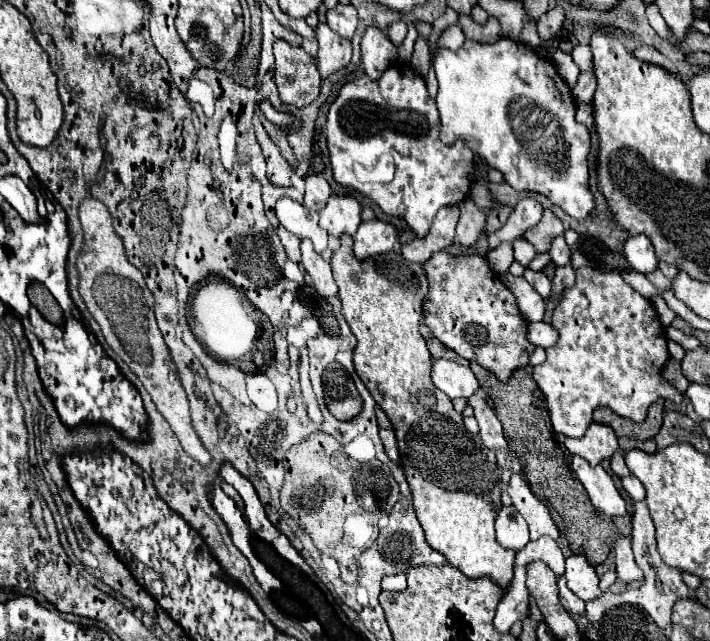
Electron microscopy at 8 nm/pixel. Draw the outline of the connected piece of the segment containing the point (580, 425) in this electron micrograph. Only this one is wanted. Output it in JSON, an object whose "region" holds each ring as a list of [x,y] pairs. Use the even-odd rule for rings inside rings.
{"region":[[[592,268],[576,270],[576,284],[566,288],[562,300],[558,302],[552,326],[558,328],[558,342],[546,348],[546,362],[534,366],[534,380],[546,396],[550,420],[554,432],[562,432],[564,436],[580,438],[584,436],[588,424],[592,422],[592,412],[598,406],[608,406],[616,414],[630,418],[634,422],[642,422],[648,406],[658,398],[668,398],[672,402],[680,402],[682,394],[668,382],[664,382],[660,370],[668,360],[666,350],[666,334],[658,320],[658,314],[652,302],[640,296],[630,284],[622,280],[616,272],[600,272]]]}

